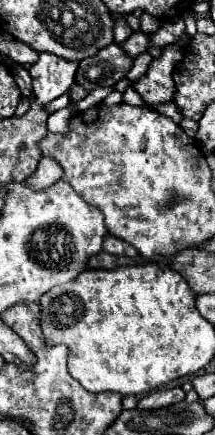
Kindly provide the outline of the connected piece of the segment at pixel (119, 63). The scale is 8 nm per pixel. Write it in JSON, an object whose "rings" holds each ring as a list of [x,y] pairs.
{"rings":[[[112,43],[100,49],[94,57],[86,57],[84,61],[80,61],[76,71],[76,83],[86,91],[110,87],[124,79],[130,67],[132,59],[124,57],[124,51],[116,43]]]}

